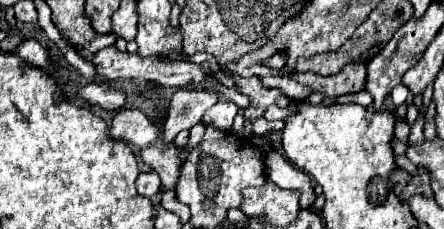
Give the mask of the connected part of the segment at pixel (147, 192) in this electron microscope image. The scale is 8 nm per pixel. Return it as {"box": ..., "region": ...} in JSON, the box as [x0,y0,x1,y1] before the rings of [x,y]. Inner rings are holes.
{"box":[137,171,161,197],"region":[[[155,171],[141,173],[139,179],[137,179],[137,191],[139,191],[139,195],[155,197],[159,193],[159,187],[161,187],[161,179],[159,179],[159,175]]]}

